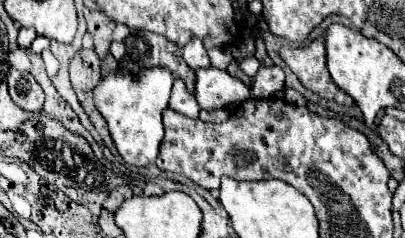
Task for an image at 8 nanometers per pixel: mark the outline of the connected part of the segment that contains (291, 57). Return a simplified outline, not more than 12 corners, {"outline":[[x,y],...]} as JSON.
{"outline":[[324,37],[304,49],[280,49],[302,85],[326,101],[354,101],[332,81]]}

